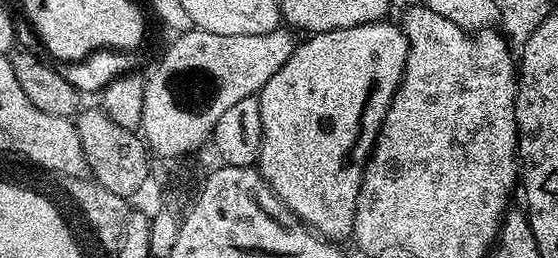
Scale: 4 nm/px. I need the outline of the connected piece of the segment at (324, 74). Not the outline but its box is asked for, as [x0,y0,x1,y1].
[255,18,409,242]

